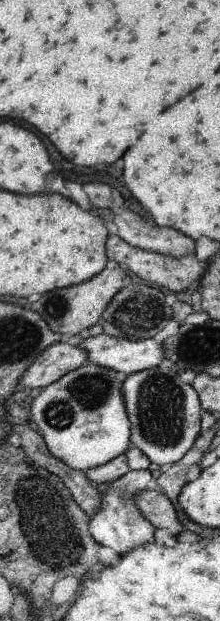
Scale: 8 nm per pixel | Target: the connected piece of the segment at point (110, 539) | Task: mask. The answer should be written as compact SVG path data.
M126 471L124 475L116 477L112 483L104 483L104 489L98 489L98 509L92 515L88 515L86 521L88 535L98 547L106 547L114 553L122 553L136 545L154 543L152 525L142 517L140 509L134 505L134 497L146 491L148 479L150 479L148 471Z

